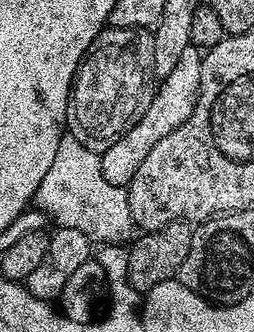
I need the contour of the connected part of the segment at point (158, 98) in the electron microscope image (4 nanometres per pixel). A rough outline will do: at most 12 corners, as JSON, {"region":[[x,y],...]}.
{"region":[[187,46],[145,116],[99,154],[109,184],[129,185],[157,140],[197,108],[200,47]]}

